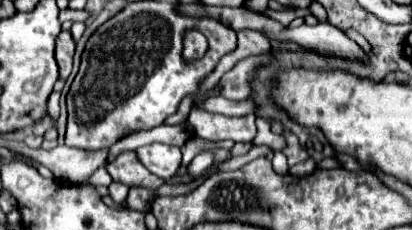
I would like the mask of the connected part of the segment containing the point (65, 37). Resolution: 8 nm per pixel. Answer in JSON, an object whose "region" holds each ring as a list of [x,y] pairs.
{"region":[[[62,30],[56,40],[56,60],[60,66],[60,76],[66,78],[72,72],[72,56],[74,56],[74,40],[68,30]]]}

